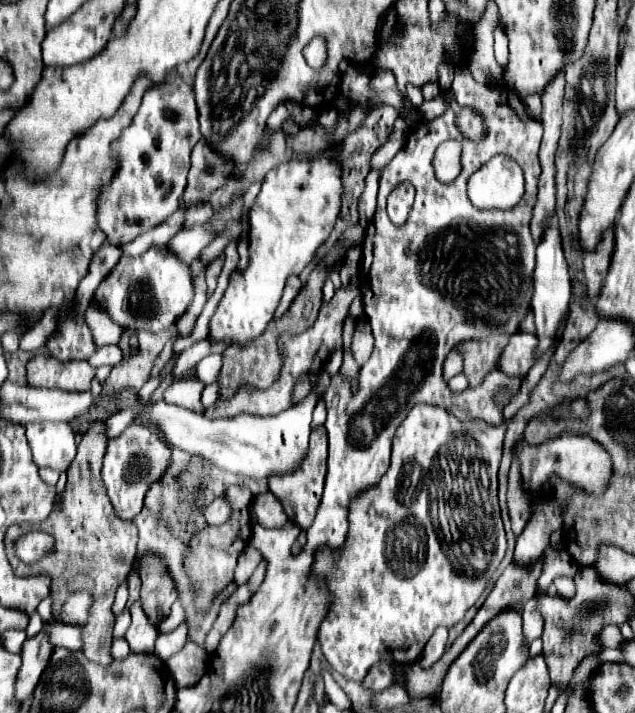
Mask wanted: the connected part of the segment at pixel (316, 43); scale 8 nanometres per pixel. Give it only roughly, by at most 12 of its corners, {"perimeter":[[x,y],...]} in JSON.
{"perimeter":[[316,36],[304,48],[307,63],[320,70],[327,60],[325,39]]}

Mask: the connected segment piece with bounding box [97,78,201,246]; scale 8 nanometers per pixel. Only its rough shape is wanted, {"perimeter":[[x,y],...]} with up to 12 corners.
{"perimeter":[[191,86],[145,92],[99,198],[123,246],[179,208],[201,140]]}

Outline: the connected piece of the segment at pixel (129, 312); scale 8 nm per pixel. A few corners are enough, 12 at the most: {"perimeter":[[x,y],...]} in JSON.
{"perimeter":[[165,246],[123,256],[95,296],[119,326],[161,332],[193,278]]}

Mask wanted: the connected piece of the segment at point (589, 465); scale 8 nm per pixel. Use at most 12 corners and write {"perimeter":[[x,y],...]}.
{"perimeter":[[561,436],[515,446],[527,490],[549,476],[593,496],[611,478],[609,454],[593,440]]}

